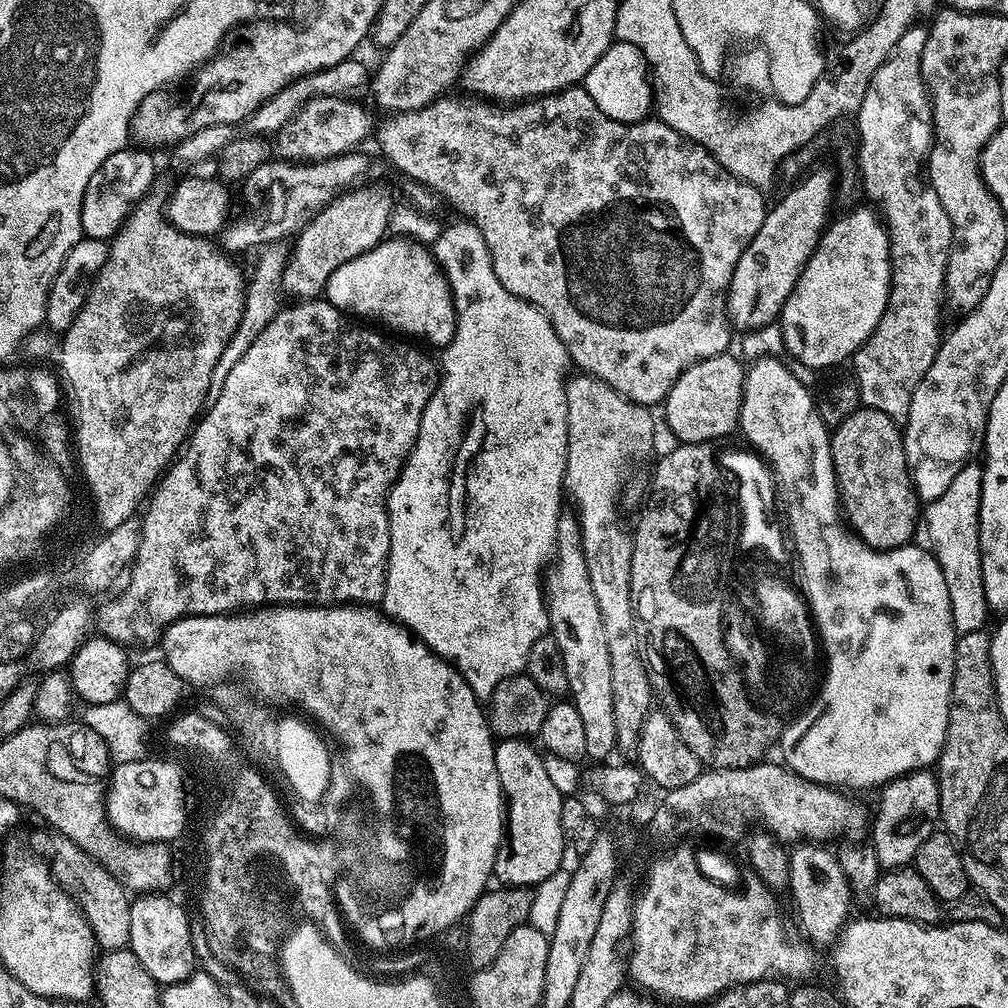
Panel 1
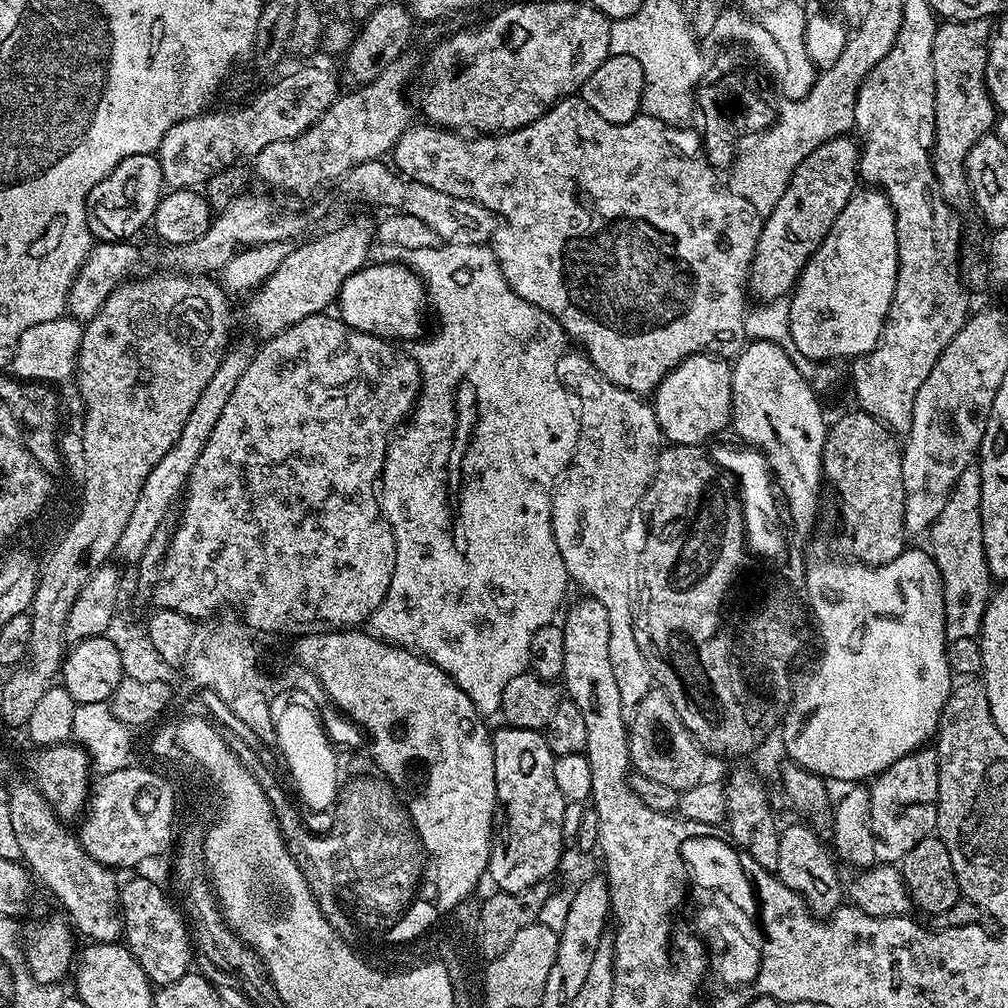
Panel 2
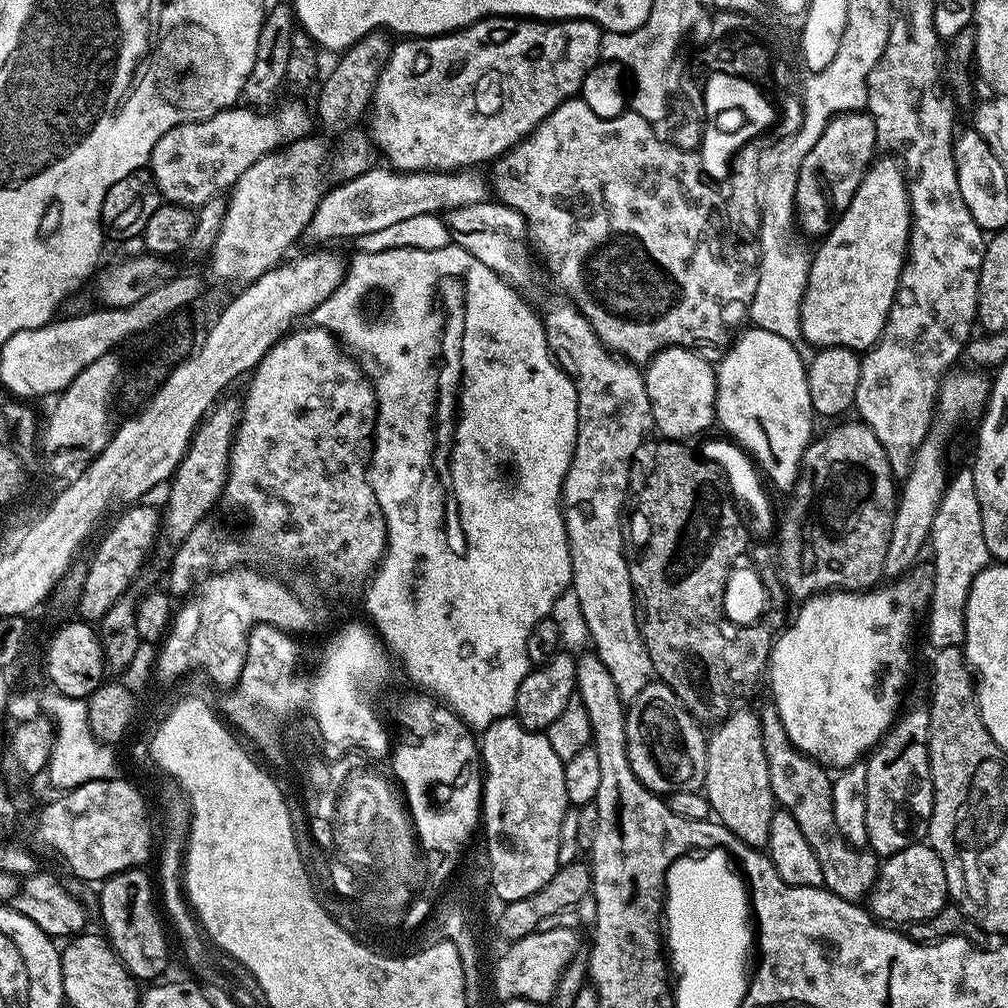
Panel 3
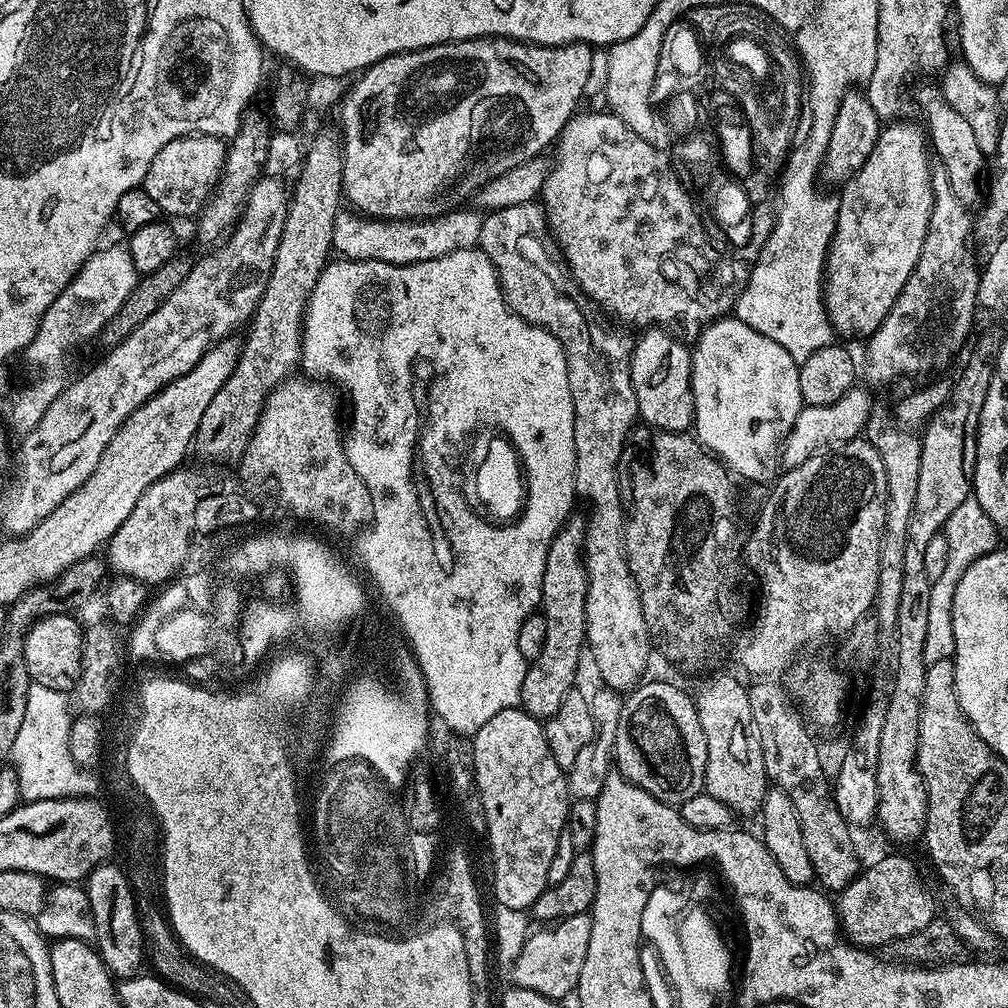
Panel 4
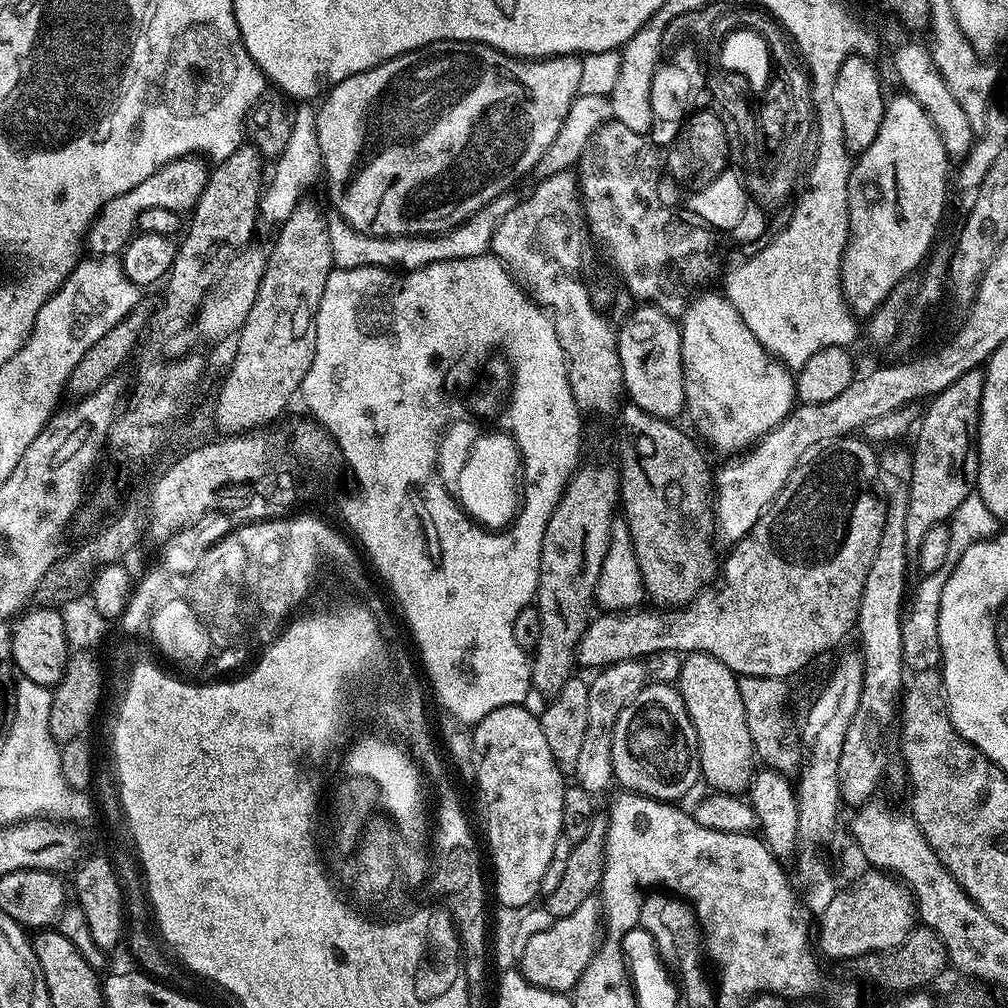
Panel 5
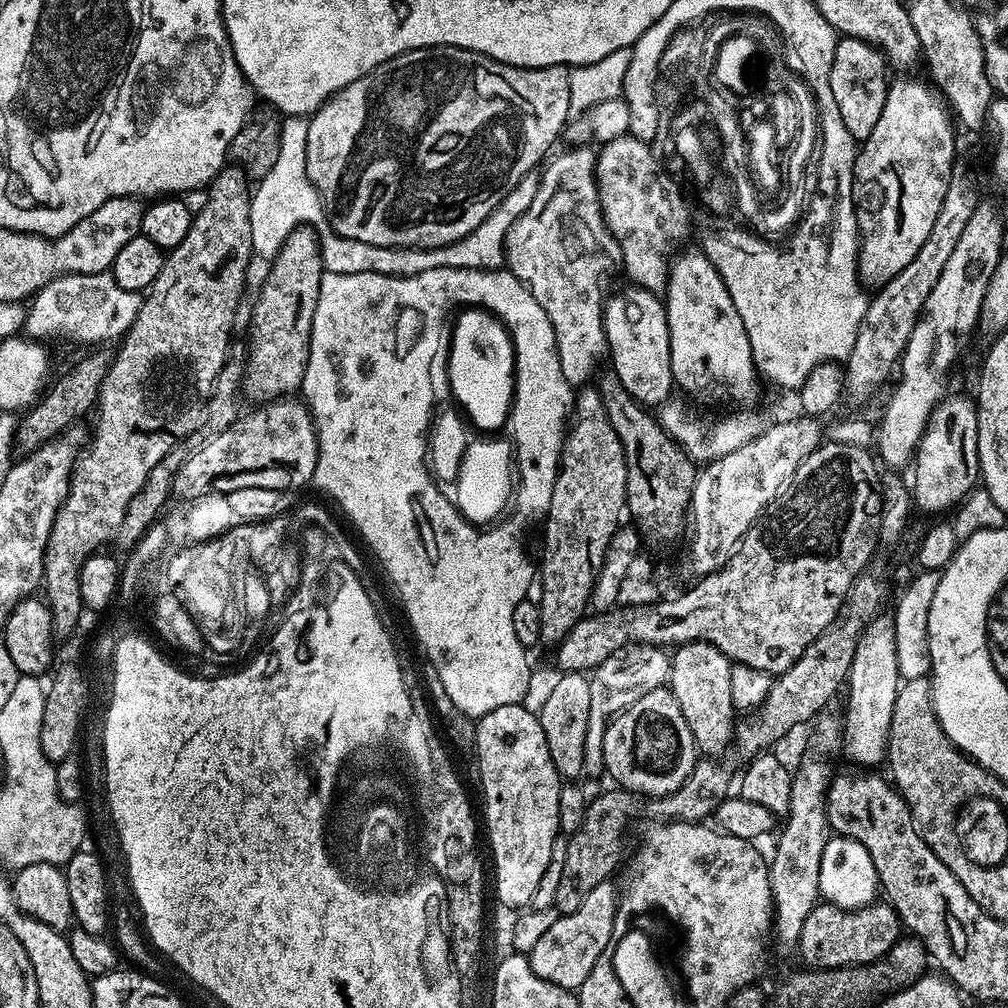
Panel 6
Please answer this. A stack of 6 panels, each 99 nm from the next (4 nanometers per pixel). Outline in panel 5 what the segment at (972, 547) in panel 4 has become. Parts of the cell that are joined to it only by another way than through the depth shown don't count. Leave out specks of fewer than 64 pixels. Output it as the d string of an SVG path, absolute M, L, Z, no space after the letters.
M973 494L962 501L962 506L958 506L958 510L954 510L952 519L947 521L947 528L948 561L946 564L938 565L929 576L921 578L920 586L916 590L913 602L911 599L910 609L907 611L902 628L902 658L905 669L912 674L941 667L942 646L938 638L938 610L942 606L942 590L950 578L952 565L960 561L961 554L970 546L983 540L991 540L1001 531L1002 524L994 514L990 514L990 506L986 506L986 502L982 502L978 494Z

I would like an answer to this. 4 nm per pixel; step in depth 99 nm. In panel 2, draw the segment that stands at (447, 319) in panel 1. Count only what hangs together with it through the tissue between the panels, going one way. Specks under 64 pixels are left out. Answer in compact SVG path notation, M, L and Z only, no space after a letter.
M369 262L350 274L340 287L338 315L345 324L357 328L359 332L368 332L389 342L401 342L421 335L419 332L424 328L424 311L427 313L430 305L424 281L407 263L392 263Z

